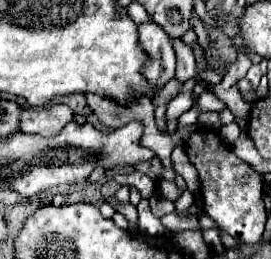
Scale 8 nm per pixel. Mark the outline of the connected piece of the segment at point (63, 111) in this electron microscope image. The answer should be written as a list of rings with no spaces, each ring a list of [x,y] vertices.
[[[64,104],[46,106],[40,110],[24,110],[20,118],[20,130],[48,138],[60,134],[62,126],[72,122],[72,118],[74,118],[72,110]]]

